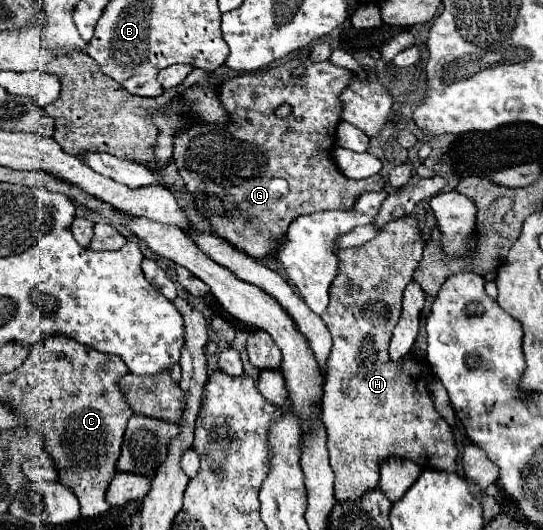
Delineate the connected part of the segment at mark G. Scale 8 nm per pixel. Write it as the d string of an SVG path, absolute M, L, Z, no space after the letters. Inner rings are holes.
M308 56L292 58L276 68L240 74L220 86L220 98L232 118L230 124L194 124L178 132L174 138L172 158L184 180L184 188L192 196L206 192L208 196L218 196L224 202L222 206L226 208L226 216L210 216L210 226L220 238L228 240L240 252L256 260L264 260L270 256L274 240L288 230L288 224L296 216L318 210L350 210L362 192L384 188L386 182L380 174L364 180L346 178L332 158L336 126L342 116L340 94L348 88L352 76L354 72L348 68L336 66L330 60L312 64ZM284 102L292 106L292 114L288 118L276 118L274 108Z

